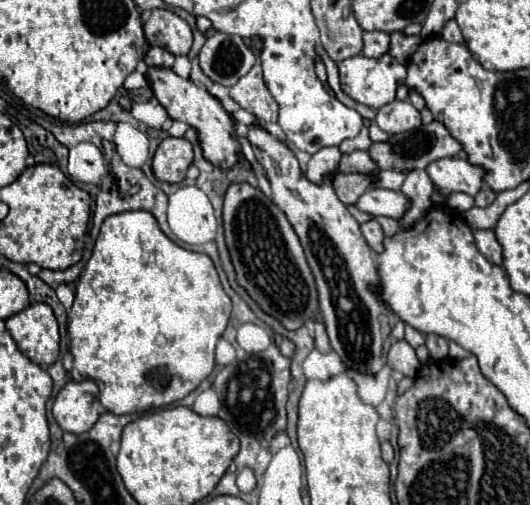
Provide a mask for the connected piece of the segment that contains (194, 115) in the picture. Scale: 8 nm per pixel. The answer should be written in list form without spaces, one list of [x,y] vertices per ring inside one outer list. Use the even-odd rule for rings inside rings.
[[[149,66],[147,68],[147,78],[149,78],[149,86],[151,86],[155,98],[167,110],[169,118],[187,122],[189,126],[193,126],[199,132],[203,156],[209,162],[217,164],[219,168],[231,168],[235,162],[239,162],[239,158],[241,158],[241,144],[231,134],[233,118],[223,110],[223,106],[219,104],[217,98],[213,98],[203,86],[195,86],[191,80],[185,80],[185,78],[177,76],[171,68]]]

